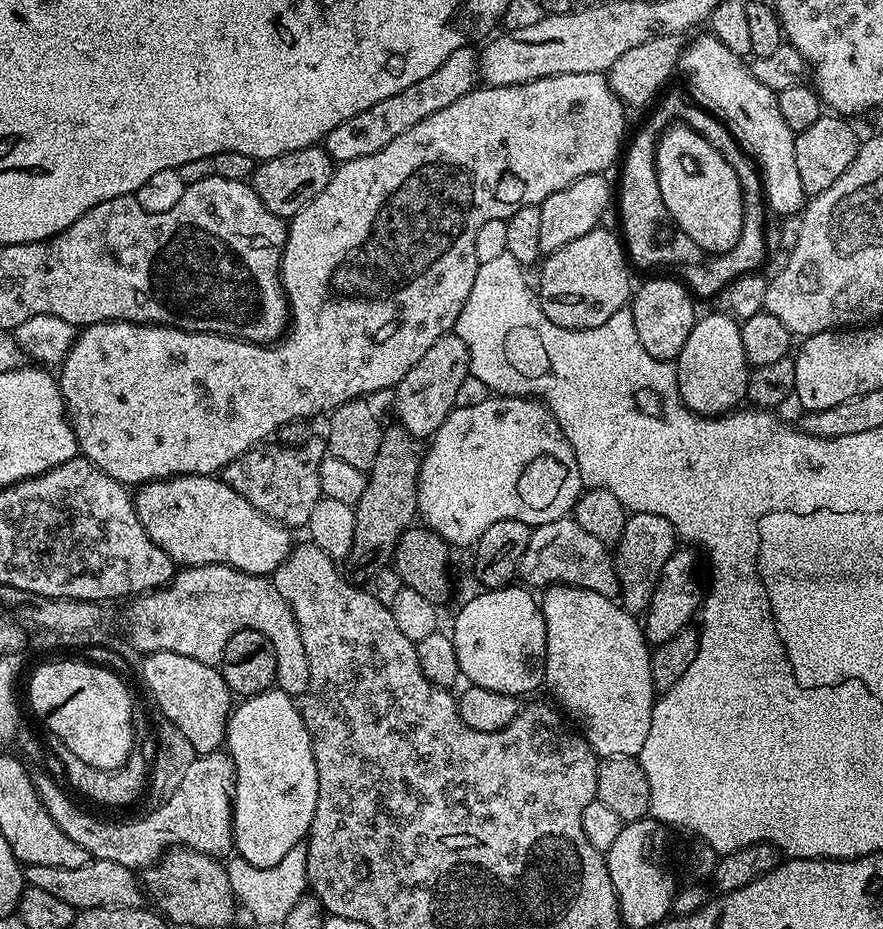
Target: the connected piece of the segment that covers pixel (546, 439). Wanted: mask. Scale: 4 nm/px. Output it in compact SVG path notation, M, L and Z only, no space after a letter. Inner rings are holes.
M492 394L478 406L454 407L430 437L420 467L416 506L419 519L433 528L446 543L471 549L478 538L494 526L494 522L517 520L535 526L565 519L576 505L581 491L574 450L562 434L552 411L532 398Z

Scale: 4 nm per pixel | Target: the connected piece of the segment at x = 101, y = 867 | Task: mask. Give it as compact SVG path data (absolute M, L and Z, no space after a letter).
M89 859L86 866L34 866L24 868L24 883L29 888L46 890L50 895L57 897L61 902L70 902L70 906L77 910L82 908L138 908L145 903L145 893L142 891L141 881L137 873L126 866L118 866L118 862Z

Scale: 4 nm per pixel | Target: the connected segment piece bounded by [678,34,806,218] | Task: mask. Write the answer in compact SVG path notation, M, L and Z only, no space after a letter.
M705 34L705 36L693 35L692 41L683 45L680 53L679 71L688 75L692 88L705 100L707 107L720 118L725 126L732 132L734 138L745 152L755 161L760 170L760 182L764 186L764 199L767 207L777 212L780 218L797 215L805 207L806 197L802 190L802 181L798 175L798 166L794 159L794 142L796 133L786 126L782 113L778 110L778 98L773 89L768 89L750 69L744 65L745 61L730 46L726 46L717 36Z

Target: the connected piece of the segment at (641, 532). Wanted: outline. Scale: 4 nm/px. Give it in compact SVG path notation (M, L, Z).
M636 510L629 515L622 530L622 538L614 546L616 573L620 583L619 599L629 612L640 614L647 609L662 574L662 566L666 566L677 548L678 537L674 526L670 526L664 516L654 514L651 510Z

